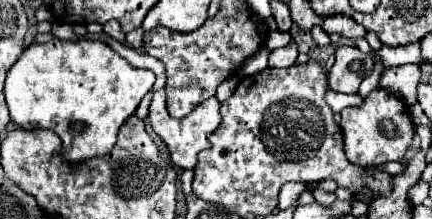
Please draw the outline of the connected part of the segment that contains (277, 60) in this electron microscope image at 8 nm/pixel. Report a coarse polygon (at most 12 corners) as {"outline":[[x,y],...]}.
{"outline":[[295,43],[269,53],[269,67],[291,67]]}

